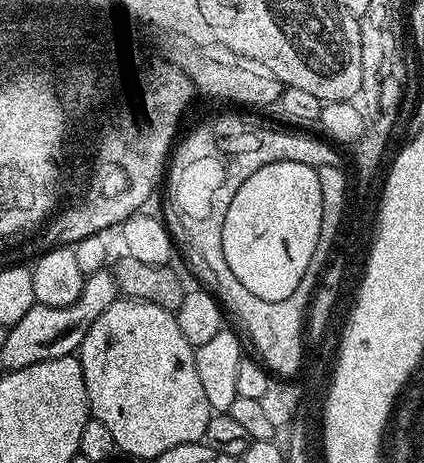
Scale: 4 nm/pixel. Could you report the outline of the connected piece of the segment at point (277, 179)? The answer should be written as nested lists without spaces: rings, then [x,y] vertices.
[[[283,161],[254,171],[250,179],[238,187],[234,199],[230,199],[230,211],[226,211],[226,223],[222,223],[220,234],[226,263],[230,263],[230,271],[238,275],[242,287],[260,301],[281,301],[294,295],[298,283],[302,283],[302,275],[306,275],[306,267],[310,267],[321,231],[322,183],[316,171],[306,167],[306,163]]]

